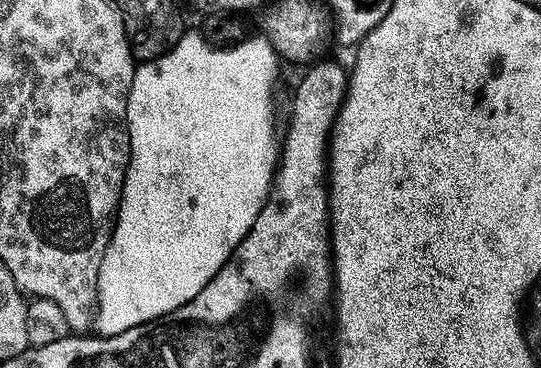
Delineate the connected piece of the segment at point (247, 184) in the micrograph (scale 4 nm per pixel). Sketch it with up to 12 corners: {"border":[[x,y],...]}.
{"border":[[277,51],[136,65],[104,338],[191,302],[269,198]]}

